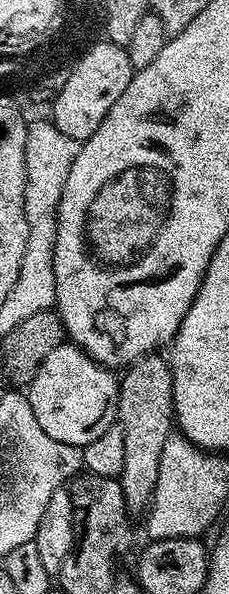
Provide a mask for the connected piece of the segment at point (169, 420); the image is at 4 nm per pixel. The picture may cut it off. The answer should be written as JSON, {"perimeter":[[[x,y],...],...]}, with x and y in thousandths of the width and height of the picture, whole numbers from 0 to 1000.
{"perimeter":[[[712,598],[620,601],[607,608],[550,616],[546,626],[520,635],[520,700],[511,709],[546,726],[546,786],[528,786],[528,800],[511,808],[528,813],[528,827],[546,833],[555,855],[590,867],[620,865],[659,848],[668,827],[686,820],[686,793],[703,793],[703,758],[755,732],[755,717],[764,715],[747,616],[725,599],[694,599]]]}

